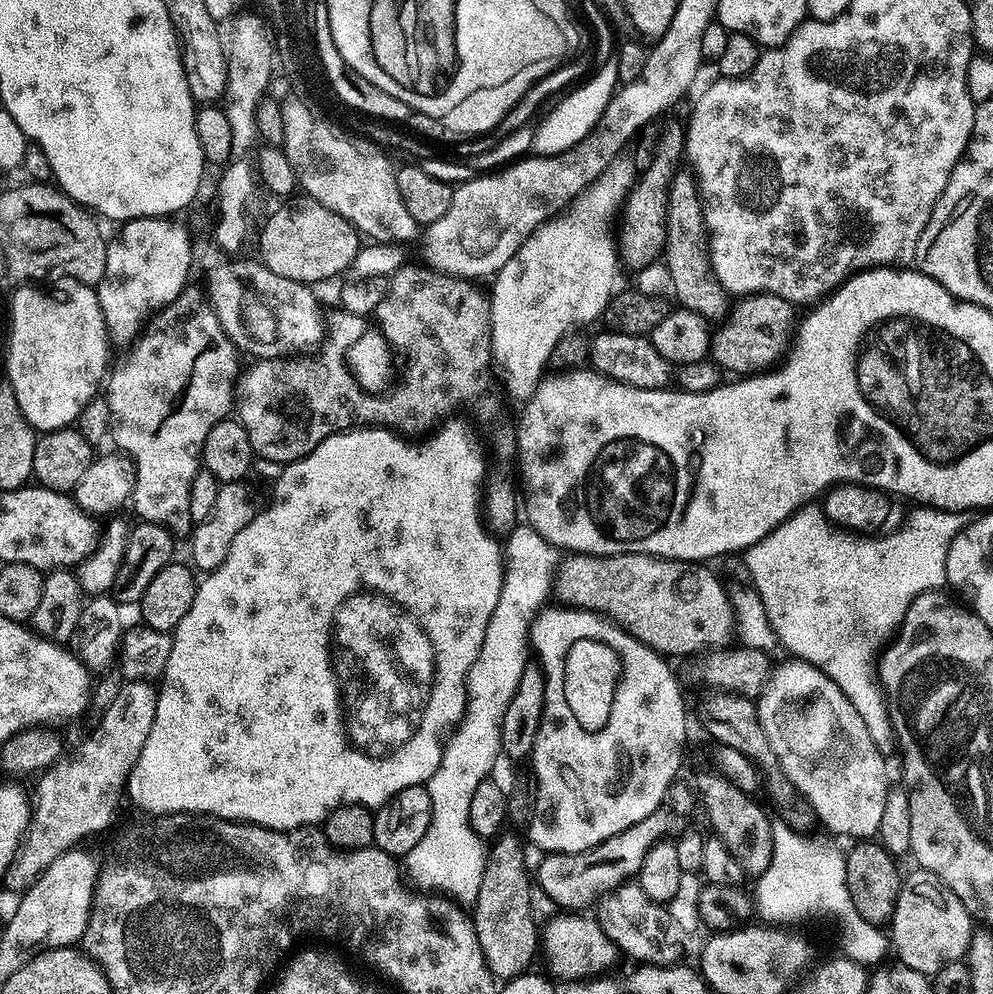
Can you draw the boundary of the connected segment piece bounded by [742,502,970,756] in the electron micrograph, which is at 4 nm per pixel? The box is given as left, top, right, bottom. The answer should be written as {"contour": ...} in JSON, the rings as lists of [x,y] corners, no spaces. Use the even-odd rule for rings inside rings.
{"contour":[[[809,502],[803,508],[798,509],[790,519],[783,520],[770,534],[766,534],[766,538],[754,542],[754,546],[747,548],[742,556],[745,566],[748,567],[748,576],[752,579],[752,582],[750,582],[751,587],[760,596],[762,605],[765,606],[766,614],[769,616],[770,626],[773,628],[773,634],[776,635],[777,645],[781,649],[784,647],[788,651],[786,653],[789,657],[810,663],[811,666],[817,667],[818,670],[836,682],[838,689],[846,694],[848,700],[852,702],[857,712],[860,713],[860,717],[864,719],[871,737],[880,736],[880,732],[888,732],[888,736],[884,736],[884,740],[888,740],[888,744],[876,744],[876,748],[885,756],[891,755],[895,751],[898,741],[893,730],[892,719],[889,717],[886,693],[878,679],[878,657],[885,651],[886,641],[889,637],[903,624],[904,616],[908,612],[908,607],[914,602],[914,598],[918,598],[923,592],[935,592],[943,589],[948,584],[946,554],[950,550],[950,542],[970,522],[970,516],[967,511],[949,512],[946,508],[933,508],[931,506],[916,506],[913,509],[913,512],[905,518],[904,525],[901,528],[894,529],[893,532],[857,534],[847,528],[841,528],[833,524],[828,519],[823,507]]]}

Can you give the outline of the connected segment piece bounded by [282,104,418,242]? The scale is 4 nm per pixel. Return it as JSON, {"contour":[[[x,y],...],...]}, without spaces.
{"contour":[[[298,104],[285,109],[282,134],[282,149],[293,167],[296,183],[301,189],[304,187],[303,191],[313,200],[322,202],[326,210],[334,210],[334,214],[346,218],[369,241],[405,242],[417,239],[418,225],[414,218],[410,218],[410,210],[406,210],[402,202],[402,194],[398,194],[396,168],[386,157],[338,142],[325,127],[314,124],[312,117]]]}

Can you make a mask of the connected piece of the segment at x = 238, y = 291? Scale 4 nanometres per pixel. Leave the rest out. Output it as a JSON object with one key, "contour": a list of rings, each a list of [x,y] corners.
{"contour":[[[232,258],[229,264],[220,264],[212,273],[208,276],[208,292],[206,288],[206,300],[207,303],[211,304],[214,314],[218,318],[218,322],[222,326],[222,330],[230,338],[230,342],[239,350],[241,353],[249,352],[252,358],[256,360],[279,360],[289,354],[297,353],[299,350],[304,350],[307,344],[315,345],[317,341],[321,339],[323,332],[325,331],[325,319],[320,318],[320,308],[316,305],[316,296],[311,287],[306,284],[299,284],[294,282],[290,278],[282,278],[282,274],[274,274],[274,270],[270,270],[262,262],[257,262],[255,259],[252,260],[236,260],[240,258]]]}

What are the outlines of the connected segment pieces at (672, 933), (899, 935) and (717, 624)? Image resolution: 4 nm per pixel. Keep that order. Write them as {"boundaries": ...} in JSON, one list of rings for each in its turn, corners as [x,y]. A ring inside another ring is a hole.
{"boundaries":[[[[629,882],[615,888],[599,901],[595,912],[596,923],[605,936],[616,943],[623,955],[625,952],[626,955],[641,960],[638,962],[644,966],[676,966],[681,963],[685,933],[680,930],[678,922],[671,917],[665,905],[646,898],[646,890],[642,890],[639,883]]],[[[917,867],[903,877],[900,893],[890,921],[890,948],[895,959],[910,970],[918,970],[926,977],[935,976],[942,966],[963,961],[968,954],[974,931],[974,917],[950,890],[932,872]]],[[[568,554],[561,559],[556,565],[554,579],[552,582],[551,591],[554,596],[557,596],[561,605],[578,608],[582,612],[596,612],[597,615],[604,617],[605,620],[612,621],[623,632],[628,632],[634,638],[638,638],[638,642],[642,642],[648,648],[653,648],[655,652],[660,653],[665,658],[673,658],[672,656],[686,656],[690,652],[696,652],[702,648],[703,650],[714,650],[719,646],[724,646],[729,643],[729,638],[734,632],[734,615],[733,603],[730,601],[730,596],[724,593],[724,588],[720,585],[720,580],[711,572],[711,567],[705,566],[700,562],[691,560],[667,560],[661,556],[647,556],[646,554],[618,554],[617,556],[586,556],[583,554]]]]}

